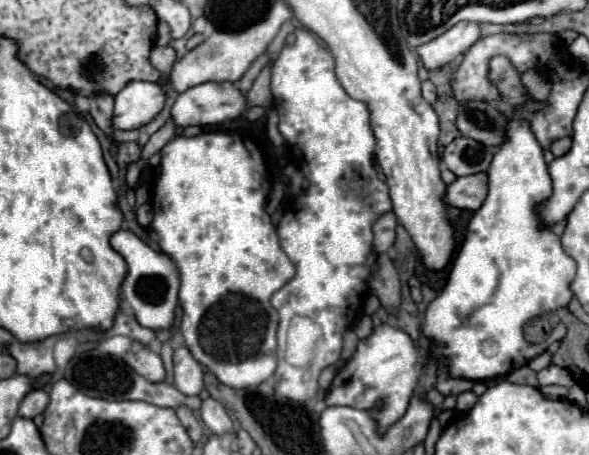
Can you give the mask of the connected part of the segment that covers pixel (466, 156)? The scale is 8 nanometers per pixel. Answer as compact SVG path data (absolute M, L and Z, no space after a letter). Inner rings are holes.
M458 136L444 148L442 160L456 176L468 176L486 172L492 162L492 156L494 156L492 150L486 148L484 144L472 138Z

